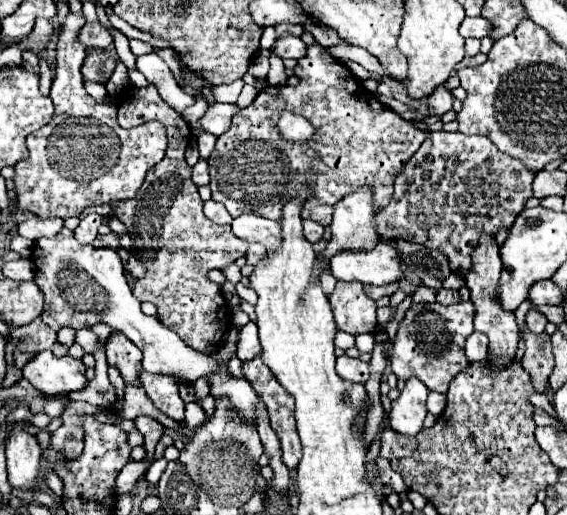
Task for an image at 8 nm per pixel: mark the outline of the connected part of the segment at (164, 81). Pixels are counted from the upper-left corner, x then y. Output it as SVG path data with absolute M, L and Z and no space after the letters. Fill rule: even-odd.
M155 53L149 55L139 55L137 57L137 69L147 77L149 83L153 83L159 91L159 95L167 101L169 107L173 107L177 113L183 113L189 105L193 105L197 99L195 95L187 95L183 93L183 89L177 85L173 73L169 71L169 67L165 65L165 61L161 61Z

